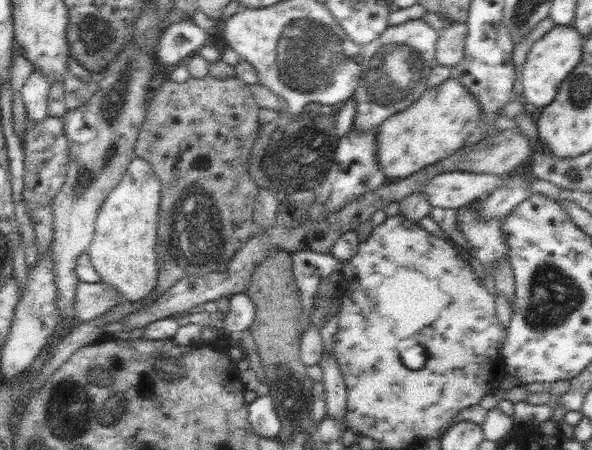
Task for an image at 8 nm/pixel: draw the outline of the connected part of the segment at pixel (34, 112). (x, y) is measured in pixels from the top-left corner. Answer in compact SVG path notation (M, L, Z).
M34 69L21 88L21 98L29 120L44 121L49 118L49 92L50 82L47 81L47 76L43 78L41 72Z

